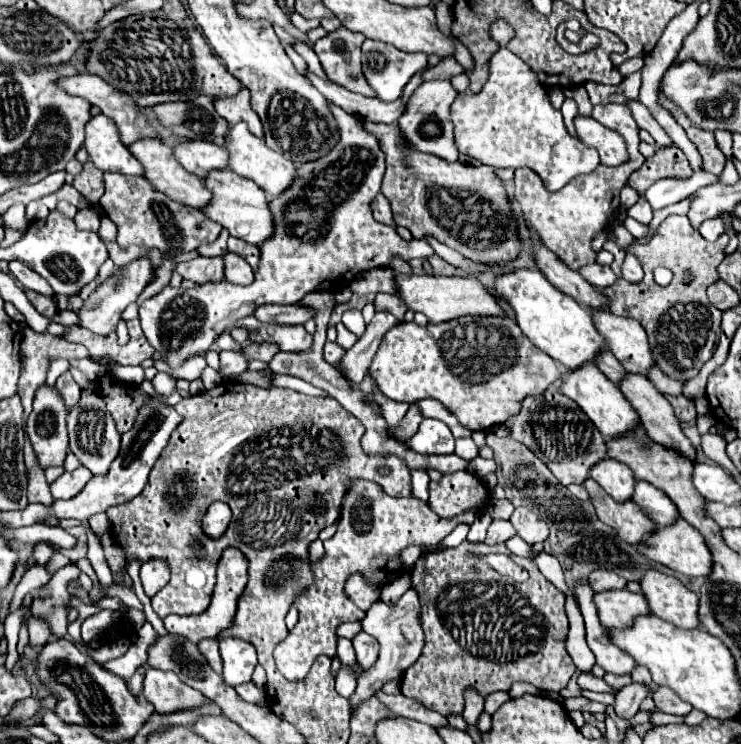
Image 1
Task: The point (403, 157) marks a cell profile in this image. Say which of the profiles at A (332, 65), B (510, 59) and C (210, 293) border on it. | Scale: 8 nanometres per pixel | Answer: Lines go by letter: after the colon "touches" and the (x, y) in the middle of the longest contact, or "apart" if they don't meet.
A: apart
B: touches (486, 164)
C: touches (381, 151)

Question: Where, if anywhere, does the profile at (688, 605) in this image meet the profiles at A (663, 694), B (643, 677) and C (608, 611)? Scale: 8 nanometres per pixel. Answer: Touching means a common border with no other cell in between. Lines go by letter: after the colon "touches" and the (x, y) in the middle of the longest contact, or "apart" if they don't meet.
A: apart
B: apart
C: touches (645, 601)

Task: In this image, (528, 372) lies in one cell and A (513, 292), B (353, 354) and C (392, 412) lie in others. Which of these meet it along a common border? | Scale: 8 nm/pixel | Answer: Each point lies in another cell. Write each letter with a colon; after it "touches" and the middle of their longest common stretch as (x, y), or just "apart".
A: touches (536, 345)
B: touches (379, 346)
C: touches (391, 398)

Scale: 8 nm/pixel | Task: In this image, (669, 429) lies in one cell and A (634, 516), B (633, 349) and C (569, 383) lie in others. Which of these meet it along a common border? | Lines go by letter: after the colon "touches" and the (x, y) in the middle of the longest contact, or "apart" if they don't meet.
A: apart
B: touches (635, 372)
C: touches (629, 402)

